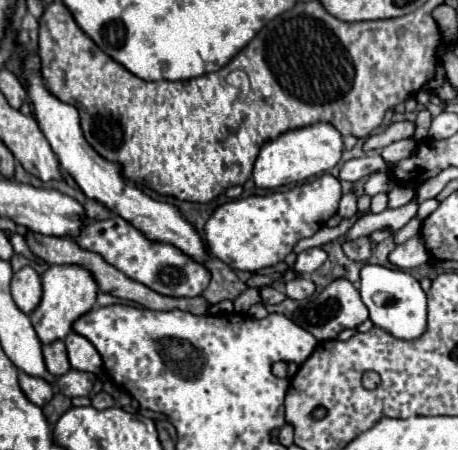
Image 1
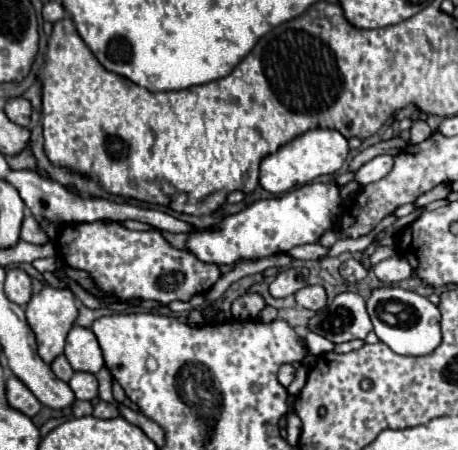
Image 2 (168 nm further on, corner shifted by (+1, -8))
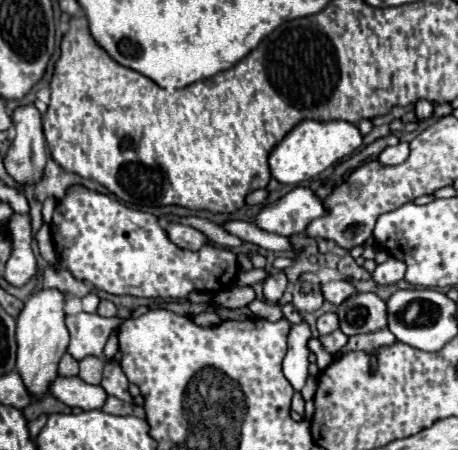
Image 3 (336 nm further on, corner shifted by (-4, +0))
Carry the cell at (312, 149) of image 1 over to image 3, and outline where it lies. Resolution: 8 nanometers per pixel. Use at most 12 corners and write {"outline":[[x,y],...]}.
{"outline":[[302,120],[270,152],[296,186],[362,146],[356,124]]}

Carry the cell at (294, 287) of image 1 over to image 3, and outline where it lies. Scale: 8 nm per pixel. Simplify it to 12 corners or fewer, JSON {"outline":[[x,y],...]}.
{"outline":[[348,280],[322,284],[328,302],[340,306],[356,288]]}

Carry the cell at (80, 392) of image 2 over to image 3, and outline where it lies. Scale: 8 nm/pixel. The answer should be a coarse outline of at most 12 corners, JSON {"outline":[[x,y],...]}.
{"outline":[[86,356],[78,376],[88,384],[100,384],[104,360]]}

